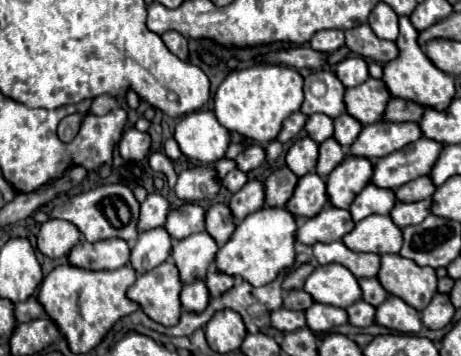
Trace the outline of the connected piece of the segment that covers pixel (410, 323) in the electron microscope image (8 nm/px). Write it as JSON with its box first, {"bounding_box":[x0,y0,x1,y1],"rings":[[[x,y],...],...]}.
{"bounding_box":[376,295,422,333],"rings":[[[388,295],[388,299],[376,307],[376,323],[400,333],[418,333],[422,329],[420,313],[396,295]]]}

